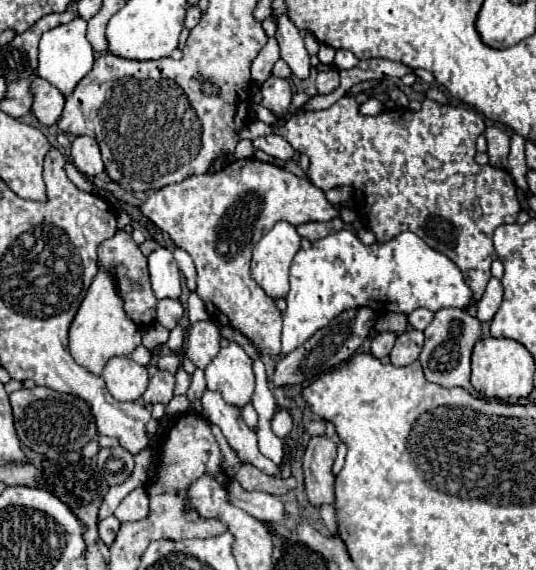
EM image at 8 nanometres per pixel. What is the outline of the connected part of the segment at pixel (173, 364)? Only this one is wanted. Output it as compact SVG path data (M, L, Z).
M171 352L171 354L167 354L167 356L161 356L159 362L157 362L157 366L175 374L175 370L177 370L177 366L179 366L179 358L177 358L177 354Z

